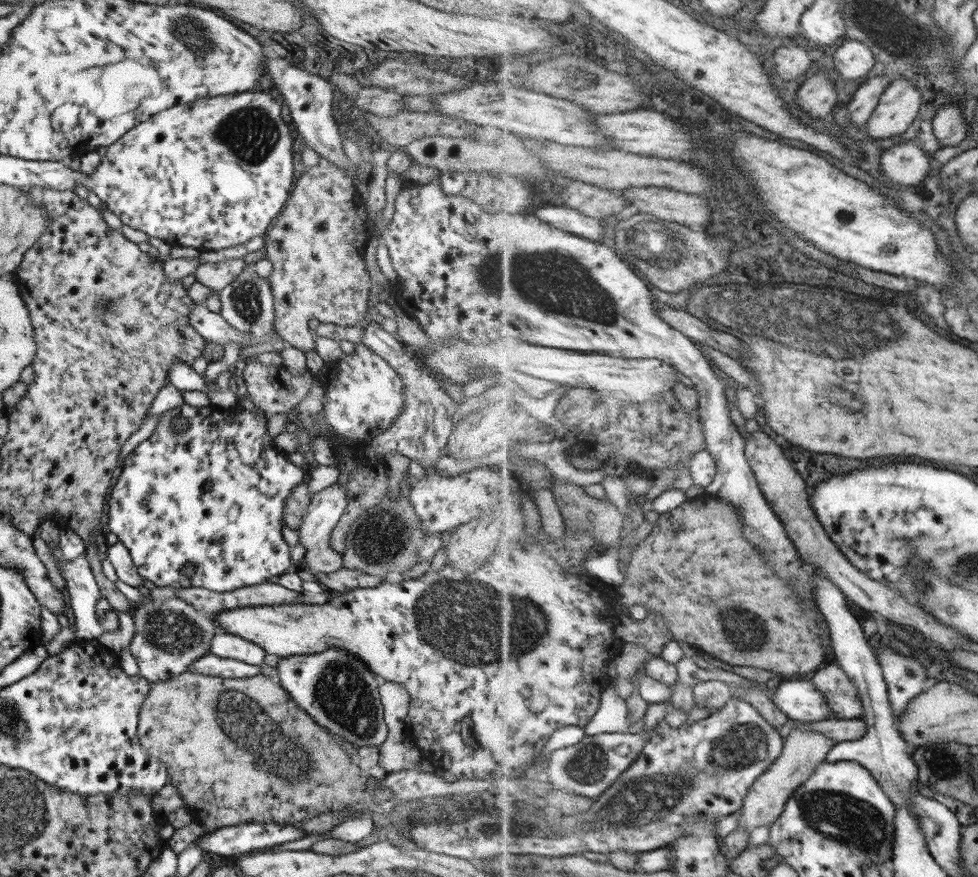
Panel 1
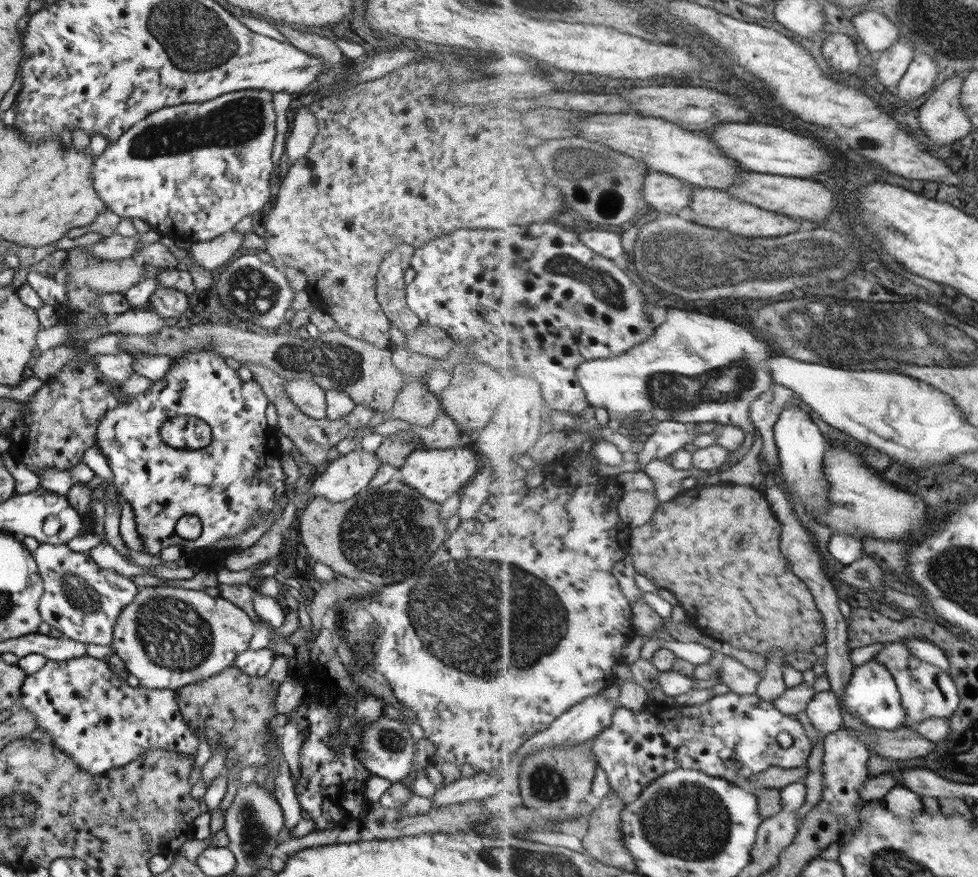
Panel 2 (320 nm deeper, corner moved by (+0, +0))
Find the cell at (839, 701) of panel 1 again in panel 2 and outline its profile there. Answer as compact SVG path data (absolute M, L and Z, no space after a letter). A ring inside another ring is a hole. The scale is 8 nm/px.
M893 642L880 650L873 659L883 663L895 677L903 706L908 710L904 727L916 727L922 720L931 717L952 717L959 708L959 691L951 670L943 670L930 662L919 660L911 654L908 646Z

